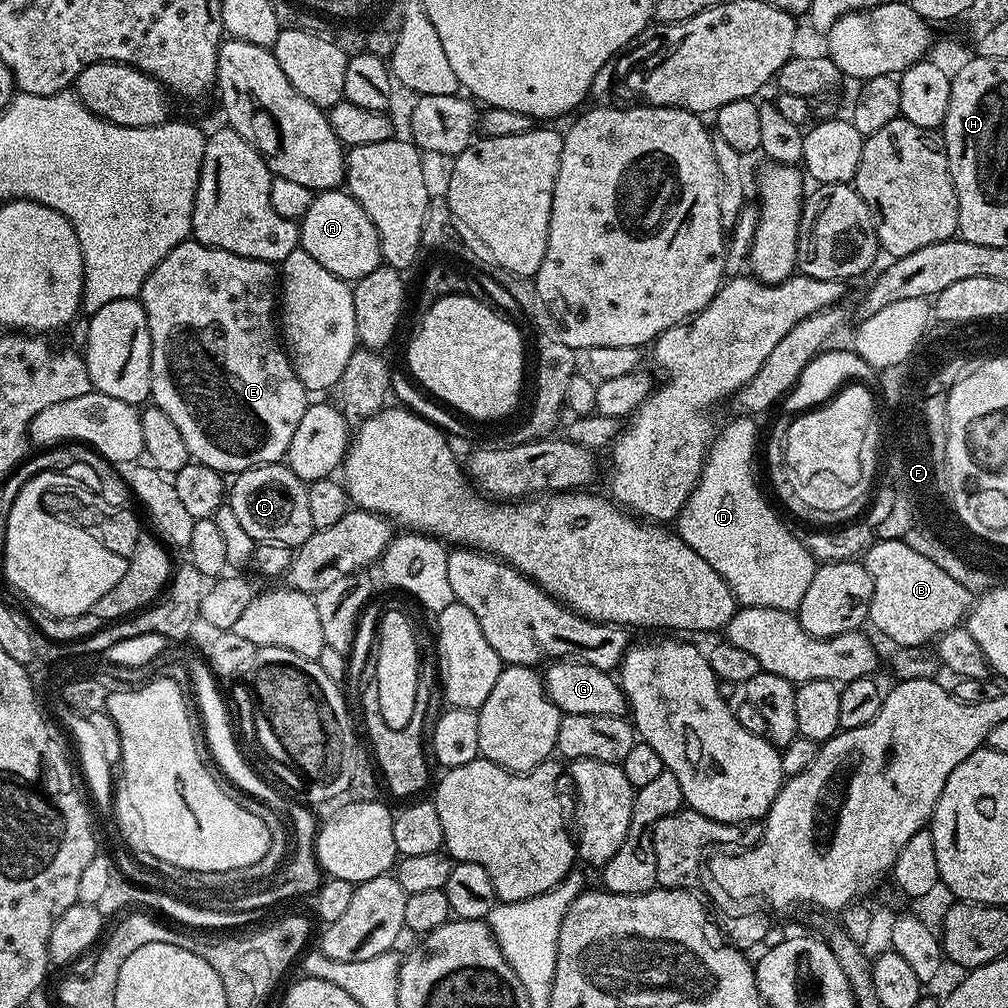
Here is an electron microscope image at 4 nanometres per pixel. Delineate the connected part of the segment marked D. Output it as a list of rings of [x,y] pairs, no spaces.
[[[740,418],[744,420],[732,421],[713,441],[708,451],[708,457],[704,459],[704,469],[700,475],[700,481],[696,484],[696,489],[690,494],[690,498],[686,502],[686,506],[682,509],[678,517],[678,534],[687,544],[692,547],[696,553],[702,558],[706,558],[706,562],[710,562],[710,566],[714,566],[714,570],[720,575],[730,586],[730,590],[736,595],[737,601],[741,605],[750,608],[777,608],[778,610],[786,610],[795,613],[802,602],[802,594],[806,594],[807,588],[810,586],[810,578],[814,578],[818,561],[809,554],[804,545],[803,539],[799,535],[795,536],[786,525],[780,521],[780,516],[764,501],[764,496],[760,493],[760,488],[756,485],[756,476],[752,473],[752,463],[756,460],[756,424],[755,419]]]

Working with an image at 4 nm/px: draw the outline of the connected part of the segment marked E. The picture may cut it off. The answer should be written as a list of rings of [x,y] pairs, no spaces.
[[[195,238],[182,241],[158,266],[153,270],[140,291],[139,301],[144,305],[144,313],[150,326],[150,342],[152,343],[152,395],[151,403],[155,407],[166,410],[167,416],[178,426],[182,438],[186,442],[189,457],[202,466],[210,466],[221,474],[235,474],[244,472],[254,466],[263,464],[279,464],[287,457],[290,438],[294,438],[294,430],[298,430],[298,422],[302,422],[302,414],[310,403],[309,393],[304,391],[302,382],[292,369],[292,362],[288,353],[282,347],[281,337],[278,335],[278,272],[267,260],[246,258],[238,254],[230,254],[230,250],[211,248],[199,244]]]

